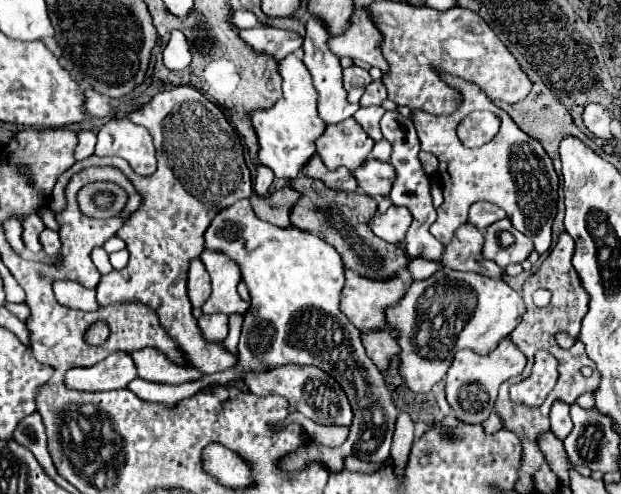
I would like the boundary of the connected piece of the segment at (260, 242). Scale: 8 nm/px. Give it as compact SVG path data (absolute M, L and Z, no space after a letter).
M241 199L235 205L223 209L211 221L209 229L205 231L205 249L217 249L235 259L251 295L251 309L243 319L237 367L245 371L267 371L273 367L293 363L315 365L323 369L343 387L355 415L349 427L349 437L341 445L341 453L353 455L369 463L385 461L389 457L391 437L395 431L399 411L391 399L391 391L385 383L383 373L373 365L373 361L365 353L359 329L355 329L355 325L351 325L351 321L347 321L347 317L339 309L339 297L345 285L343 263L339 253L323 239L305 233L297 227L281 229L257 219L249 199Z

